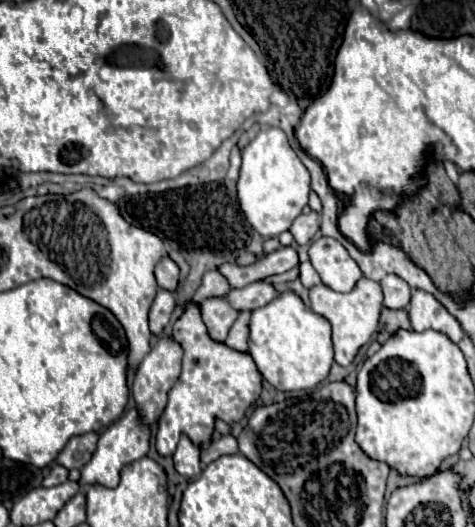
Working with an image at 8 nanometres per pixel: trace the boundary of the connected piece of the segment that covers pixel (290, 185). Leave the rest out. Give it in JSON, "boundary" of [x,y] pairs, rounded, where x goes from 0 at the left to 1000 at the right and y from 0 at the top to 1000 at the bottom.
{"boundary":[[[585,241],[552,245],[509,287],[509,317],[501,340],[505,393],[526,427],[556,450],[585,450],[606,438],[615,419],[648,389],[653,328],[611,279],[602,252]]]}

